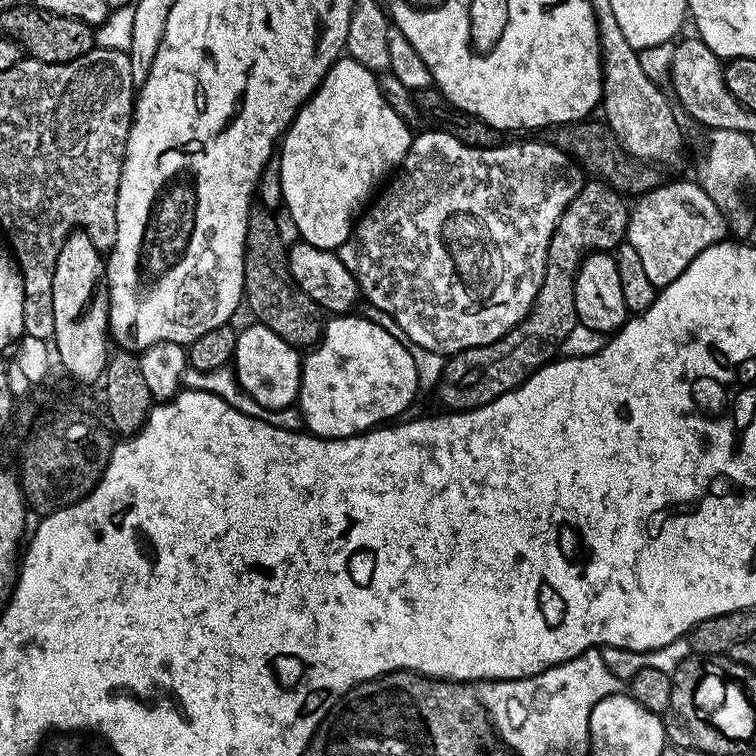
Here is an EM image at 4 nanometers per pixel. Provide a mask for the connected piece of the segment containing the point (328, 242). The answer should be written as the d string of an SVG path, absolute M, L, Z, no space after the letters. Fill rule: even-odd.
M351 58L337 60L324 75L324 81L317 86L314 95L300 106L292 125L278 144L283 207L294 218L299 239L316 248L340 249L352 233L354 217L399 169L410 150L413 135L409 124L392 109L390 102L384 100L377 73Z

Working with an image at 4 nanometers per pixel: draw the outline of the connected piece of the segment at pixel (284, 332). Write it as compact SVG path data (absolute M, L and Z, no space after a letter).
M263 206L248 213L246 246L244 247L244 299L252 311L251 319L278 334L297 350L315 345L322 331L322 309L293 283L288 269L286 245L280 239L276 216Z

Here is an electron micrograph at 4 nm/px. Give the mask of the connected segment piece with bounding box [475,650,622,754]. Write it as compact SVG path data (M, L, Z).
M599 650L578 654L542 674L534 674L530 678L486 680L475 685L476 696L488 711L495 735L499 739L501 736L509 744L509 749L513 753L519 748L543 748L549 754L555 753L555 748L576 748L579 744L587 745L589 743L588 723L595 704L612 693L619 693L621 688L622 681L614 674L610 674Z

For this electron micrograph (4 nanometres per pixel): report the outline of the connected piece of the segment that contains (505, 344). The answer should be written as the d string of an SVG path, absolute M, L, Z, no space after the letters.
M595 178L589 179L585 183L578 195L570 202L570 206L566 206L566 210L550 238L542 286L538 290L536 301L532 303L531 310L525 314L524 320L514 325L501 340L495 340L477 348L467 348L447 357L438 385L440 400L445 404L443 406L445 409L453 412L468 412L471 408L489 404L494 398L517 388L522 381L530 378L530 374L537 372L541 364L547 364L559 353L563 340L578 323L574 306L576 269L579 268L581 260L587 253L608 252L615 249L616 245L625 239L629 215L630 208L625 197L615 192L610 185Z

